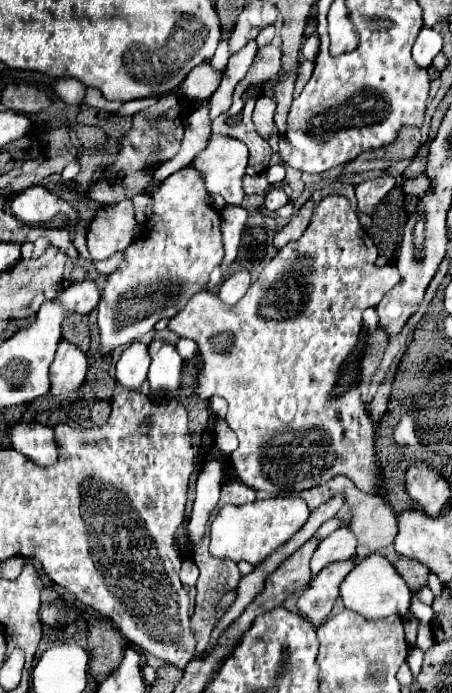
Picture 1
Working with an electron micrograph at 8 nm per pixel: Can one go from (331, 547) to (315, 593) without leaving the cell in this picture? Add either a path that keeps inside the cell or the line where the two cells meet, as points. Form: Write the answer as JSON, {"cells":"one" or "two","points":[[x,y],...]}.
{"cells":"two","points":[[311,577],[316,576],[322,568],[325,568],[332,562],[353,559]]}

